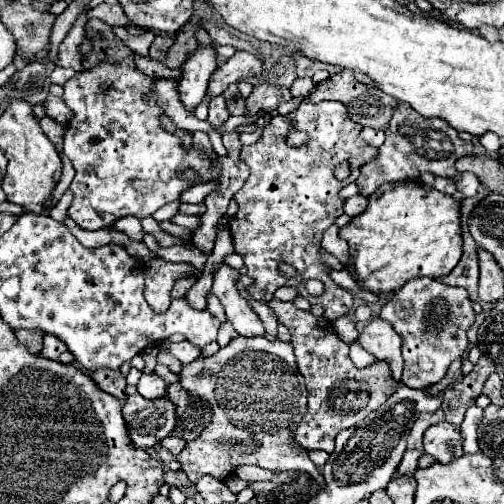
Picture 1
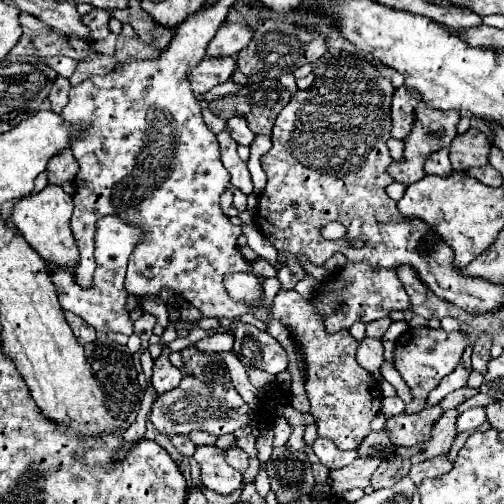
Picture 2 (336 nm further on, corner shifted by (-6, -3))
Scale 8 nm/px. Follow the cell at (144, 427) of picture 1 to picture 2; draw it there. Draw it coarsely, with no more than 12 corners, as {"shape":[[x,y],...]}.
{"shape":[[192,376],[158,396],[150,422],[166,436],[232,434],[254,418],[232,384]]}

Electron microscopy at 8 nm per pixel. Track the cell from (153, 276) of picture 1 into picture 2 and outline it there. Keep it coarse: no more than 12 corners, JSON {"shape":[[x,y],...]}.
{"shape":[[228,274],[234,300],[280,320],[306,366],[318,436],[358,448],[380,412],[378,382],[346,328],[324,332],[312,302],[254,274]]}

